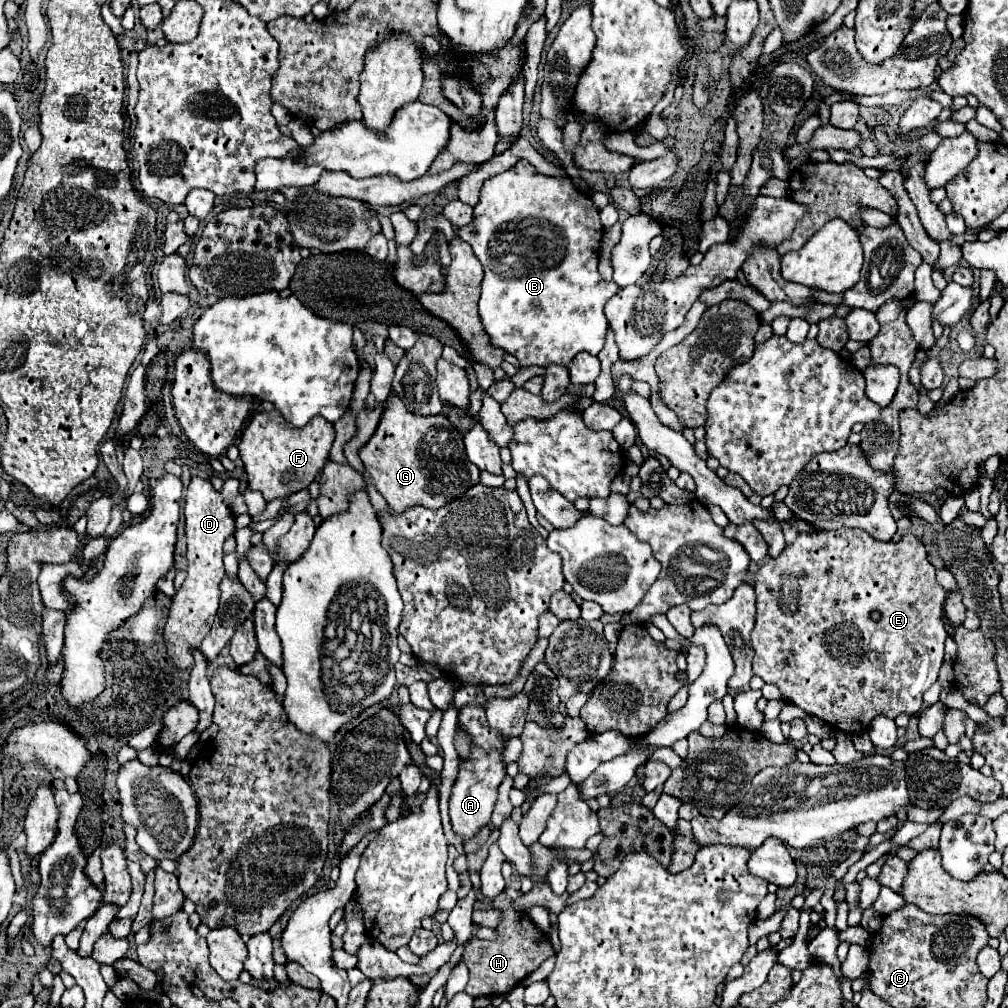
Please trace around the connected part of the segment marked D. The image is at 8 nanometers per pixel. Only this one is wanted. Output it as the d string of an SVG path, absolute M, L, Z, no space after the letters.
M192 478L186 490L186 506L184 506L184 516L186 516L186 540L188 540L188 568L186 568L186 580L178 588L176 596L172 598L168 622L164 628L164 642L168 656L172 658L174 666L180 670L192 668L194 658L192 650L200 646L204 636L210 632L212 622L216 618L218 610L218 600L220 600L220 580L224 578L224 554L222 546L228 536L234 534L234 516L230 508L222 502L220 492L212 488L208 480L202 478Z

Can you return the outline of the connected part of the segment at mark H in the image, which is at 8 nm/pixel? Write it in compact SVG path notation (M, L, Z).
M498 894L492 902L492 908L498 912L504 912L500 924L498 924L498 938L492 942L486 940L472 940L468 942L464 950L464 960L470 968L470 982L466 986L466 992L470 996L496 996L496 994L508 994L514 986L518 986L528 974L532 974L546 958L554 954L552 942L548 936L534 926L534 922L528 918L528 914L518 912L512 906L512 900L504 894Z

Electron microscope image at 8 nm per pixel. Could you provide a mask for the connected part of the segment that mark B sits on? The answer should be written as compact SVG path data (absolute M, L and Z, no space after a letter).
M520 160L516 162L510 170L490 178L484 182L482 192L480 192L480 202L474 208L474 218L468 226L460 228L458 234L462 232L464 242L468 242L474 248L474 256L480 260L480 264L484 266L484 282L482 282L482 296L480 296L480 320L482 320L482 328L484 332L490 336L490 344L494 348L504 350L506 354L512 354L518 358L520 366L550 366L550 364L562 364L566 366L578 352L588 352L592 356L596 356L602 348L604 348L604 340L606 340L606 332L608 332L608 320L604 316L604 304L618 292L618 286L614 282L606 282L600 272L598 272L598 248L600 248L600 240L602 240L602 224L600 224L600 216L598 210L592 202L590 196L586 196L584 192L580 192L566 176L564 178L554 178L554 176L544 176L538 174L536 168L528 162L528 160Z

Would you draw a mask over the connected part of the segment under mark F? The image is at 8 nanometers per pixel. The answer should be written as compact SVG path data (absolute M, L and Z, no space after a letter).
M278 410L254 414L238 444L240 458L248 474L248 486L258 490L268 502L304 490L328 462L332 442L334 426L322 416L312 418L304 428L294 428Z

